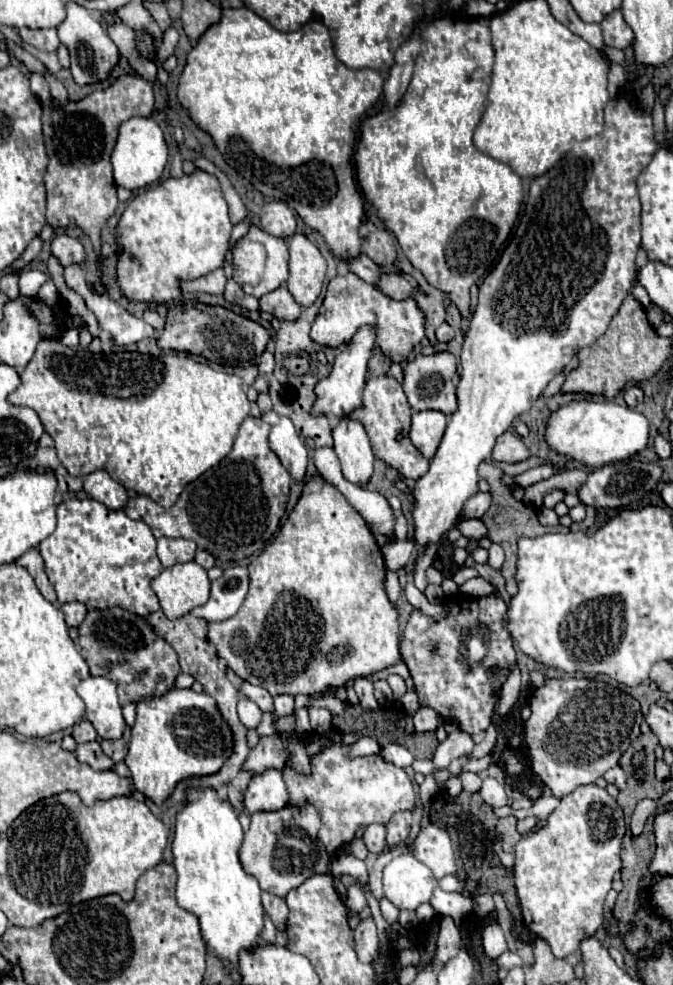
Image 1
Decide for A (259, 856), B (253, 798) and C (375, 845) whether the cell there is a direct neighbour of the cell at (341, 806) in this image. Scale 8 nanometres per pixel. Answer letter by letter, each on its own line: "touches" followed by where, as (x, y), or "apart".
A: touches (319, 827)
B: touches (286, 787)
C: touches (376, 823)

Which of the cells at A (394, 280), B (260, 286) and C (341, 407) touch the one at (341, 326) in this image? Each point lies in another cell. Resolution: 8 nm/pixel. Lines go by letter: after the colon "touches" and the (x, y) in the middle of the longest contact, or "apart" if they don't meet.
A: touches (390, 296)
B: apart
C: touches (365, 324)

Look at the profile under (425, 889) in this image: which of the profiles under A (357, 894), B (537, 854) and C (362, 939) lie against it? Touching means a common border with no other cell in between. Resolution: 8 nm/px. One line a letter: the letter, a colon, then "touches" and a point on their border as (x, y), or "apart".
A: apart
B: apart
C: apart

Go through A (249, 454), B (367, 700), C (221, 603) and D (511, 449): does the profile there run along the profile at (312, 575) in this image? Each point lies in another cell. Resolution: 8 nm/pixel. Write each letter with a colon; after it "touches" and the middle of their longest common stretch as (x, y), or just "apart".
A: touches (264, 548)
B: touches (361, 676)
C: touches (241, 603)
D: apart

